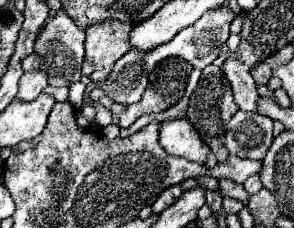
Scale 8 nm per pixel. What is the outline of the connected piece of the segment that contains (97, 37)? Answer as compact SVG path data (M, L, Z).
M104 21L90 25L86 29L84 59L94 65L94 71L90 79L94 83L104 81L106 75L112 71L118 57L128 53L128 35L132 31L134 23L120 23L120 21Z

